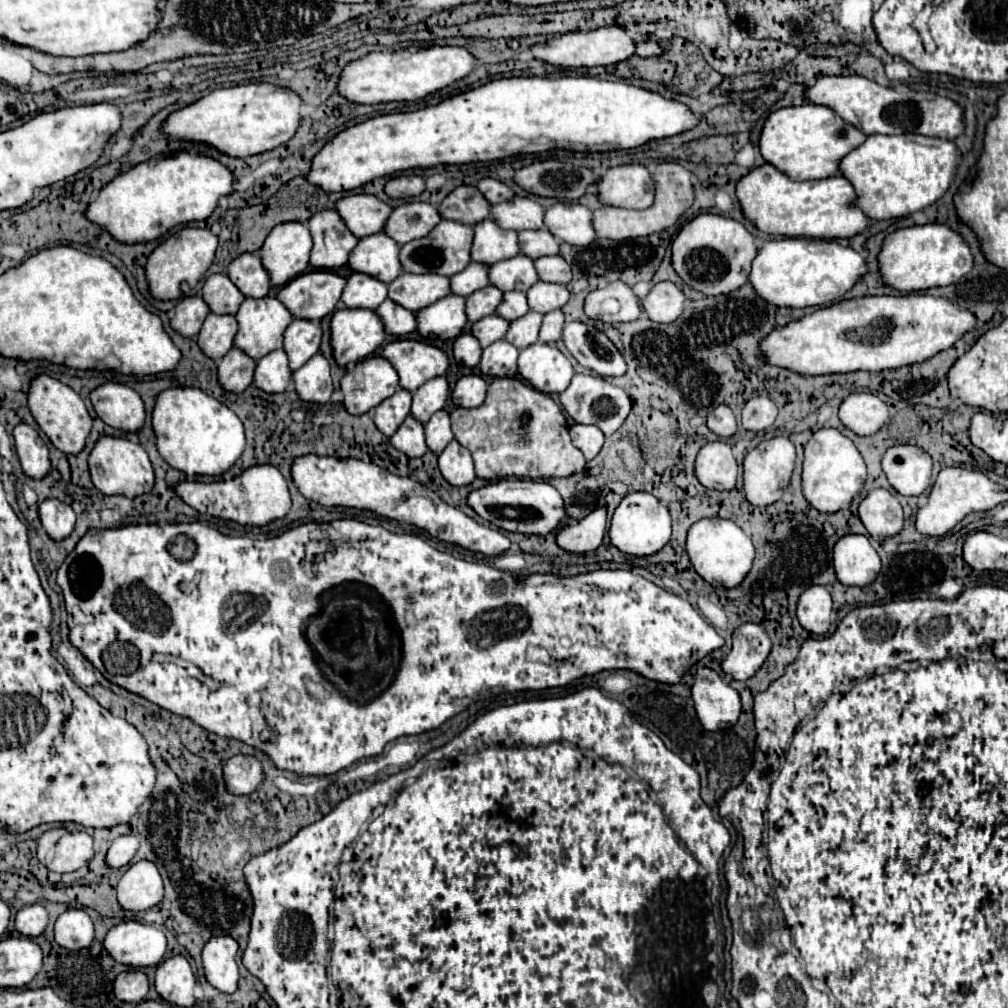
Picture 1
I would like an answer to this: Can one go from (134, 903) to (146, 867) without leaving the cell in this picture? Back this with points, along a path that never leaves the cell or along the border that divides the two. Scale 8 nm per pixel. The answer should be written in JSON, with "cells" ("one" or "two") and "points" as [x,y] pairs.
{"cells":"one","points":[[143,885]]}

